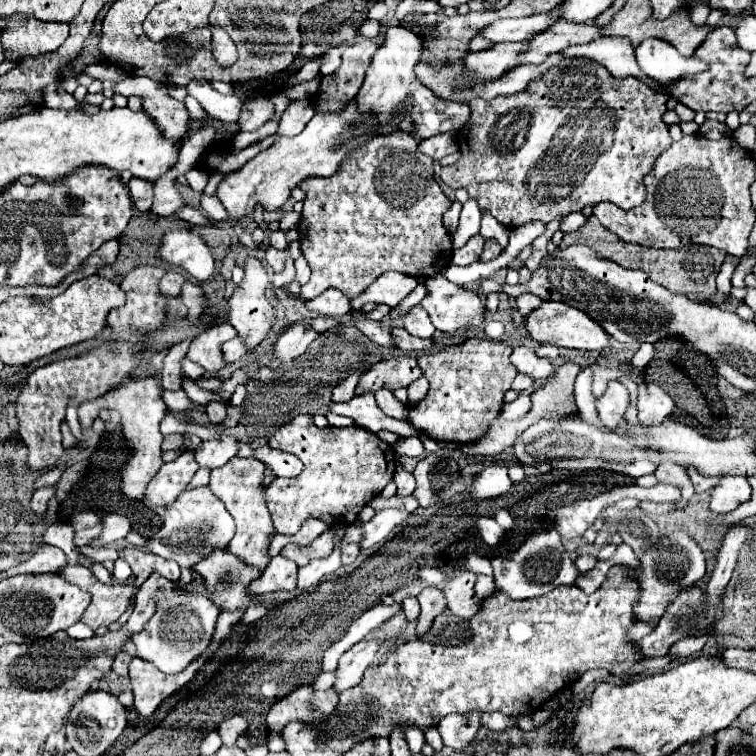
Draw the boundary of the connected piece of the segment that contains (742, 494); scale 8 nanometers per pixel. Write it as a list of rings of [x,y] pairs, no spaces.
[[[725,475],[721,477],[721,483],[711,489],[709,507],[715,513],[729,513],[749,499],[751,499],[751,485],[747,483],[747,479],[739,475]]]

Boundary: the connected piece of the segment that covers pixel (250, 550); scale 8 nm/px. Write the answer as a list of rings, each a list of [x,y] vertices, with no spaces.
[[[233,457],[223,467],[211,471],[211,483],[209,483],[209,489],[225,503],[227,511],[233,515],[235,525],[237,525],[237,533],[227,547],[229,553],[239,557],[245,565],[255,567],[259,573],[263,573],[263,569],[269,563],[267,551],[271,545],[271,537],[275,535],[271,515],[265,505],[265,483],[263,483],[265,469],[267,467],[257,459]]]

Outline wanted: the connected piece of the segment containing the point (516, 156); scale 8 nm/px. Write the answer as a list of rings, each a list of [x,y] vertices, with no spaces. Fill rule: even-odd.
[[[561,61],[561,65],[571,65],[571,73],[563,73],[561,67],[549,69],[525,93],[495,97],[493,101],[469,101],[471,117],[459,131],[461,159],[441,169],[443,183],[451,189],[465,189],[481,211],[489,211],[507,229],[517,229],[531,221],[549,223],[603,201],[625,211],[639,207],[645,201],[643,177],[653,169],[657,155],[673,143],[661,119],[669,99],[665,93],[633,77],[617,79],[593,61]],[[577,91],[585,93],[585,97],[577,99]]]

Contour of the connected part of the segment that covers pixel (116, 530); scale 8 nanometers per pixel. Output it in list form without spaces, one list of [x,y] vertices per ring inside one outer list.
[[[109,513],[109,515],[105,517],[105,529],[103,529],[101,539],[93,541],[91,547],[97,547],[97,549],[99,549],[99,547],[103,547],[103,545],[107,545],[107,543],[111,543],[111,541],[119,541],[119,539],[123,539],[129,531],[131,531],[131,519],[129,519],[129,517],[117,515],[117,513]]]

